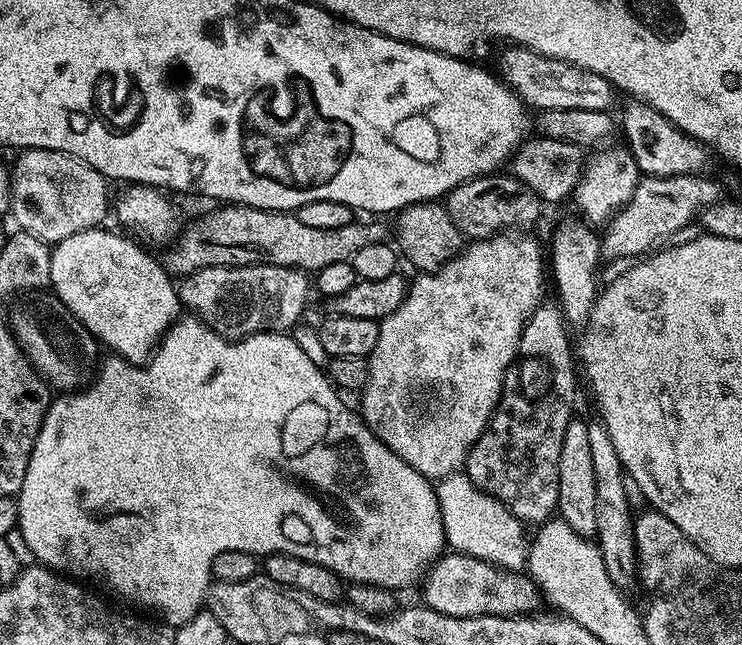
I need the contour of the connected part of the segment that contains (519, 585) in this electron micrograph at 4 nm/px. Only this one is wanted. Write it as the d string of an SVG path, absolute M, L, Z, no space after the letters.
M453 550L445 551L440 559L434 561L423 577L423 584L423 603L438 614L454 618L532 614L542 603L540 589L531 576L523 571L501 568L482 558Z

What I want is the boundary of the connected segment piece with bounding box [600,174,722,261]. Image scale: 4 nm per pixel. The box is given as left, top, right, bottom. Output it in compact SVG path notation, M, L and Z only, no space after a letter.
M701 174L698 176L644 176L641 179L640 184L634 190L634 198L630 200L625 208L620 209L619 212L616 213L615 216L612 217L610 223L603 229L602 232L602 239L600 241L600 250L605 261L608 260L620 260L623 256L636 256L632 258L640 258L643 257L645 254L651 253L653 250L659 249L661 245L665 242L671 241L673 238L671 236L676 236L679 234L680 231L683 230L684 227L687 226L688 223L695 221L697 217L699 217L701 212L706 210L706 206L710 206L714 202L718 202L722 199L722 192L720 192L720 188L718 185L715 184L712 180L707 180L707 175Z

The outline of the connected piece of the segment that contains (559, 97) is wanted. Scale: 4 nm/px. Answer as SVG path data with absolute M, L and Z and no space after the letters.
M508 46L500 56L498 75L509 88L520 95L525 105L539 110L594 110L613 111L618 90L602 74L594 74L585 68L567 64L564 60L549 60L529 48Z

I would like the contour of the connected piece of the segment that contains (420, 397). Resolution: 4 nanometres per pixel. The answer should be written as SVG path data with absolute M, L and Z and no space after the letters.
M497 234L489 236L487 240L473 239L459 256L449 260L439 272L417 275L417 280L413 279L409 283L408 293L402 306L398 306L398 310L394 310L394 314L390 314L385 320L379 321L378 343L374 345L374 350L366 358L368 361L368 381L359 397L359 399L361 398L359 411L370 431L386 447L394 450L394 454L398 454L398 458L402 458L410 466L414 466L414 470L418 470L433 482L439 482L452 472L461 471L465 467L468 451L484 433L484 427L488 425L493 410L500 402L500 393L504 391L504 376L511 364L516 361L516 353L520 350L522 330L526 326L528 317L545 299L546 252L545 249L544 252L540 249L540 244L534 237L528 235L532 234Z

